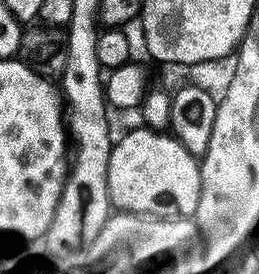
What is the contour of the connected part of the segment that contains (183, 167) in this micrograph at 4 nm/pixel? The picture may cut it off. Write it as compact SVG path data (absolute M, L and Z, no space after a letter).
M141 128L132 130L112 148L108 187L117 211L130 214L192 216L198 208L200 162L171 133Z

